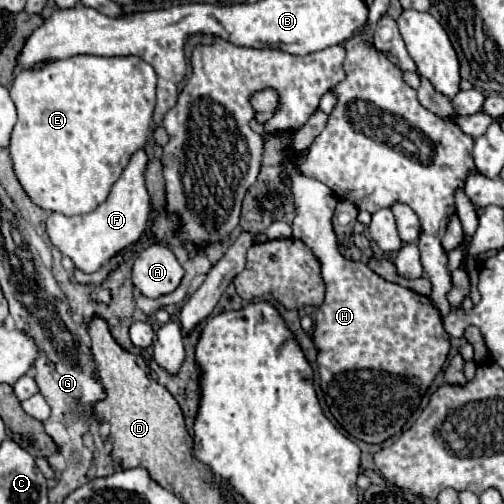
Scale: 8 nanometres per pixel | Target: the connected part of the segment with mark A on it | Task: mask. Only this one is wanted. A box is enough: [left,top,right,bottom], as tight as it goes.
[132,243,184,297]

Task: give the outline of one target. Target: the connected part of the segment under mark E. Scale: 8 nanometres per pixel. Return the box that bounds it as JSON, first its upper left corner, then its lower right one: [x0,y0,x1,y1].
[10,55,156,215]

